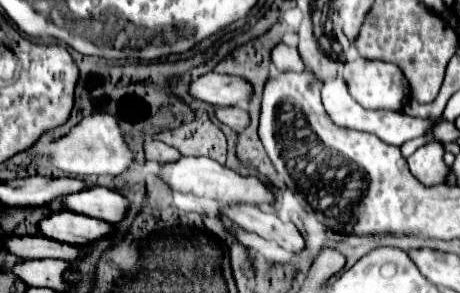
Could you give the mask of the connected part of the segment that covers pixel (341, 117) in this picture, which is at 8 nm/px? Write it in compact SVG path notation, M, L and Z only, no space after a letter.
M338 73L336 77L324 81L322 103L324 103L326 113L332 117L332 121L336 125L372 133L380 141L384 141L388 145L396 145L396 147L400 147L402 143L406 143L410 139L422 137L428 131L428 127L436 123L436 121L426 121L426 119L414 119L414 117L408 117L408 115L402 115L402 113L396 113L396 111L370 111L370 109L364 109L360 103L356 103L356 99L352 99L352 95L348 91L348 83L344 83L342 73Z

